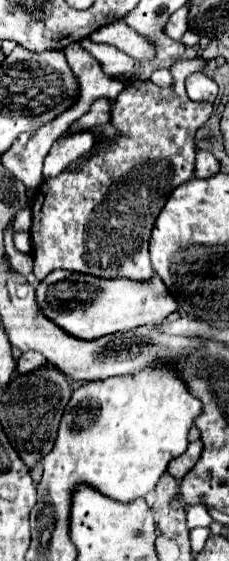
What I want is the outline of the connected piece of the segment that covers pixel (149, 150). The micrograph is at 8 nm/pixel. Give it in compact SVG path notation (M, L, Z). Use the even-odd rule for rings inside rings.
M180 58L168 70L174 78L170 88L160 88L150 80L134 80L124 86L120 96L112 102L110 124L122 130L116 136L100 136L96 140L92 156L84 162L78 172L62 170L56 178L46 178L32 196L32 256L34 256L34 276L44 280L52 270L64 268L74 272L84 272L92 276L116 278L128 276L132 280L148 280L154 274L148 256L148 236L152 224L160 214L174 188L188 182L194 176L194 136L198 128L210 118L210 102L194 102L184 90L184 80L204 70L206 60L202 58Z

